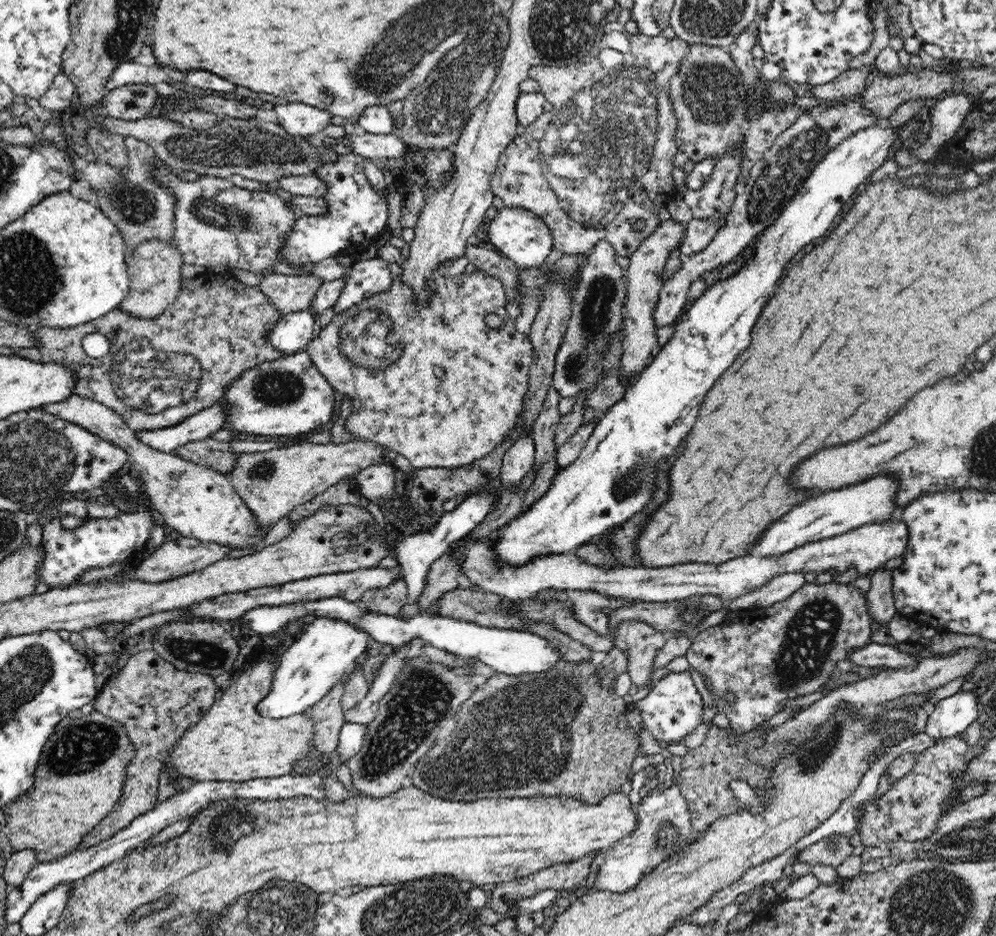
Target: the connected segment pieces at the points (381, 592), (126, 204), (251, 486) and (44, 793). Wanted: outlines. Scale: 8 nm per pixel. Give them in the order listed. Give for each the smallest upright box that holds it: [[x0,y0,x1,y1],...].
[[360,578,408,616],[76,137,177,256],[230,439,394,529],[1,710,134,863]]

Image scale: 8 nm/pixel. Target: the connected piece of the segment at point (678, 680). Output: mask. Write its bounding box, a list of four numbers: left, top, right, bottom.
[635,672,702,743]

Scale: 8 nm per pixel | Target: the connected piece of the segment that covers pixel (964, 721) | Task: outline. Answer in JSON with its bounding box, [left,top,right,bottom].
[925,691,979,738]

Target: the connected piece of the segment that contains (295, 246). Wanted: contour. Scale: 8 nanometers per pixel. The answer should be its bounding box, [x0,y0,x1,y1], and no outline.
[282,152,388,267]

